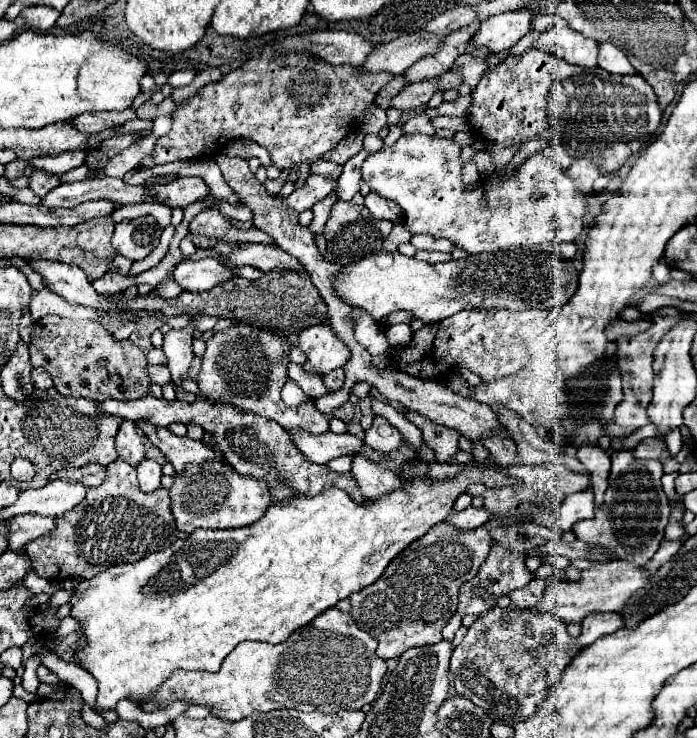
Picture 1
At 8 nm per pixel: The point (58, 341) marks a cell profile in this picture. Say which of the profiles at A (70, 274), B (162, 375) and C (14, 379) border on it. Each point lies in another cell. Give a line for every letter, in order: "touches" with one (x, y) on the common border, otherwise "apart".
A: touches (105, 327)
B: touches (147, 374)
C: touches (29, 357)

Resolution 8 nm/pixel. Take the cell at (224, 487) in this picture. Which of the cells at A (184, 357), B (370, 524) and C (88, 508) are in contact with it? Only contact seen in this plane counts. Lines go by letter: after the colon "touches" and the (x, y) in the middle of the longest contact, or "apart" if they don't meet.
A: apart
B: touches (232, 528)
C: touches (171, 512)

